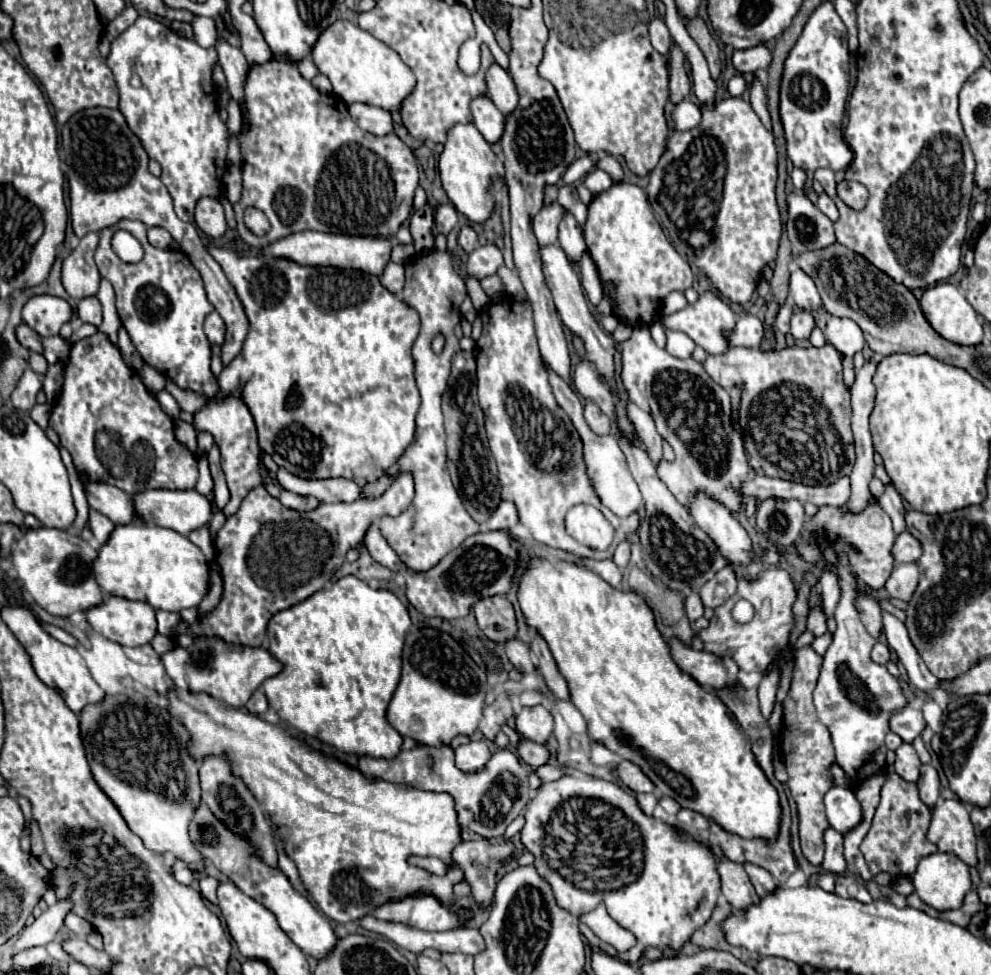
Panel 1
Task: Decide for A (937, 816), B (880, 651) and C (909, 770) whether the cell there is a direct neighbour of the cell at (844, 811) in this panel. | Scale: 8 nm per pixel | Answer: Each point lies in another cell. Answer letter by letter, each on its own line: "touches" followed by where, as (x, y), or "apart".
A: apart
B: apart
C: apart

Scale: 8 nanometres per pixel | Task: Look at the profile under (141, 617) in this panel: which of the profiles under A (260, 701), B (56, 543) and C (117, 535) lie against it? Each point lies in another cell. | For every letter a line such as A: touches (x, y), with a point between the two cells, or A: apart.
A: apart
B: touches (96, 604)
C: touches (131, 599)

